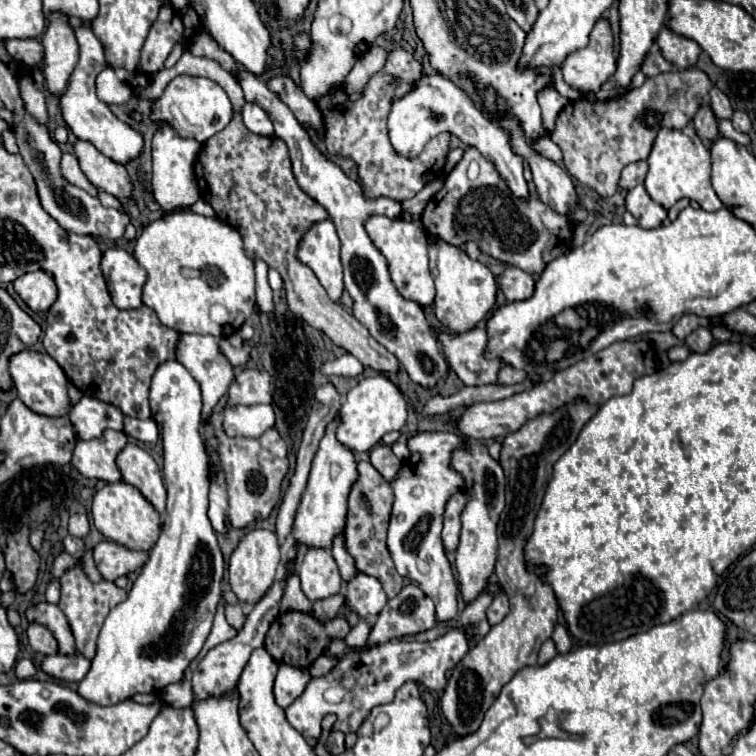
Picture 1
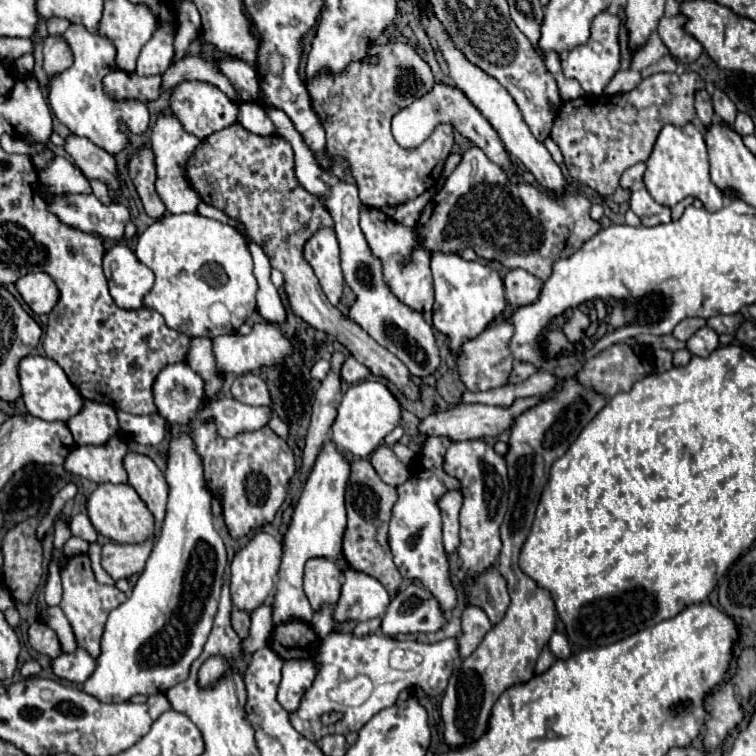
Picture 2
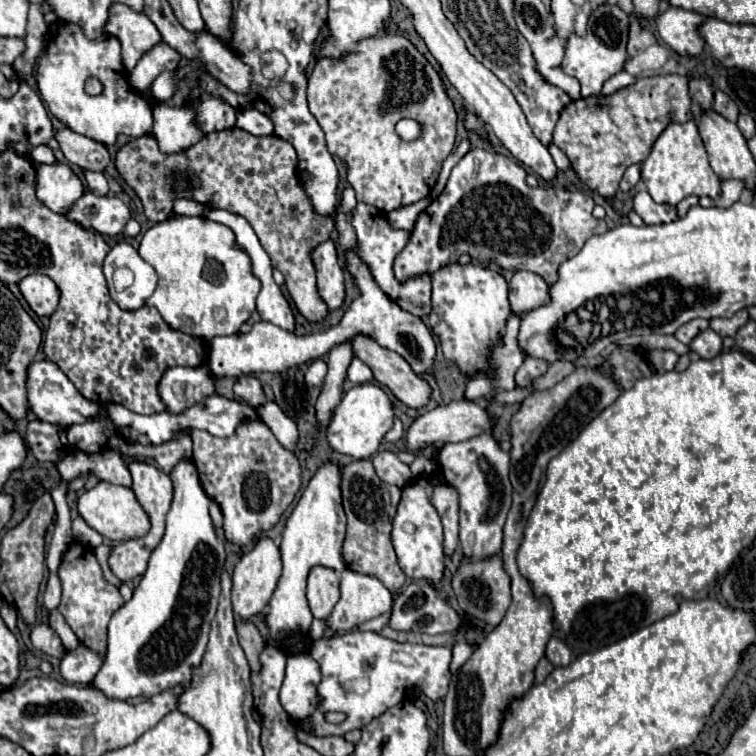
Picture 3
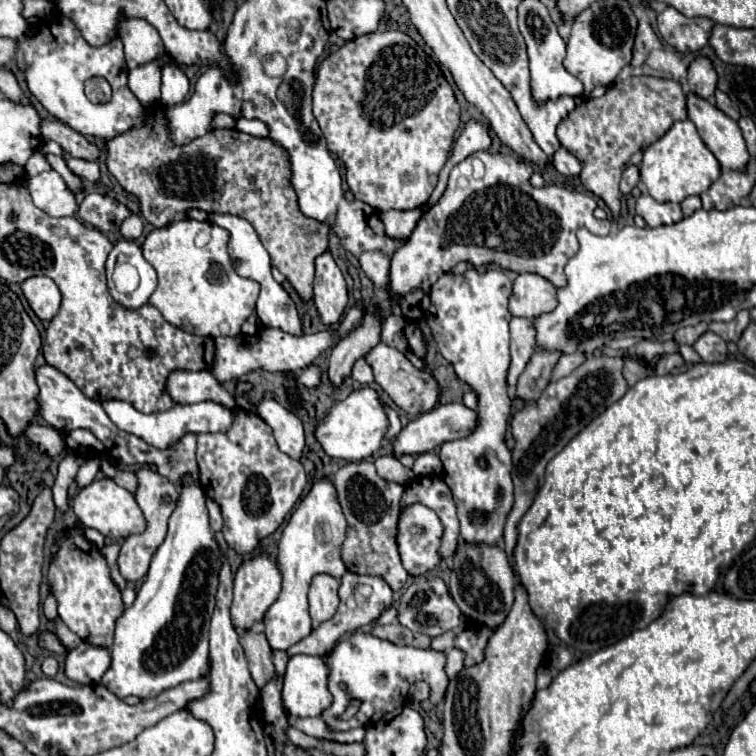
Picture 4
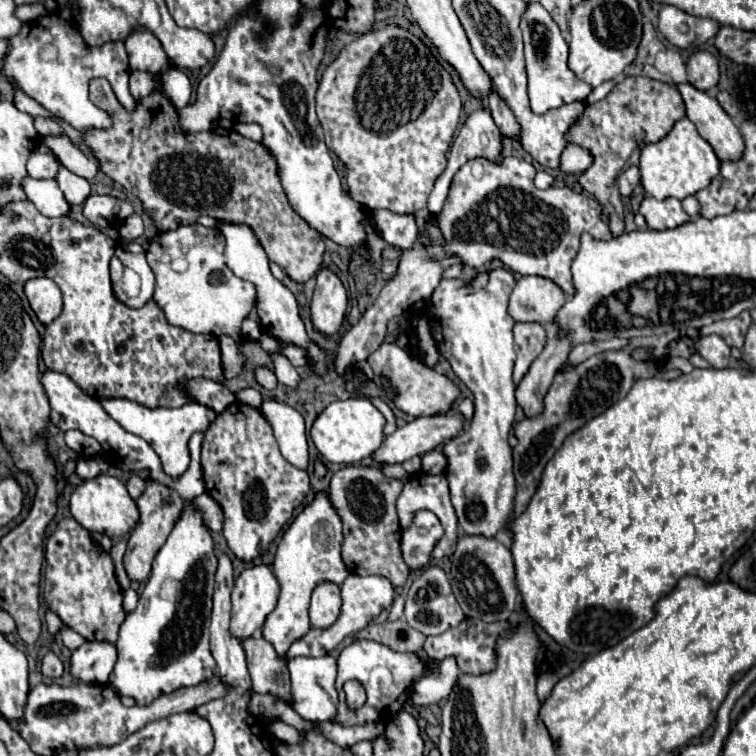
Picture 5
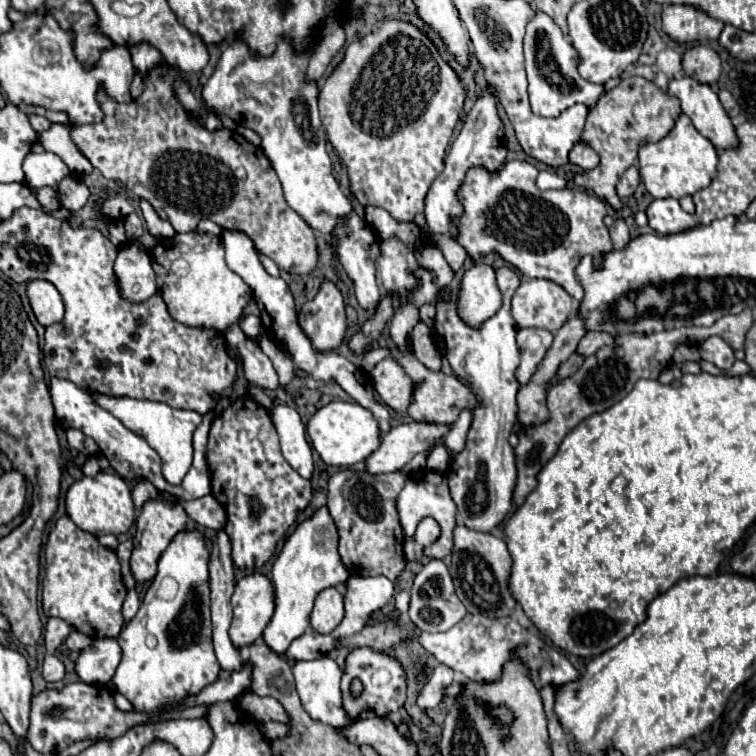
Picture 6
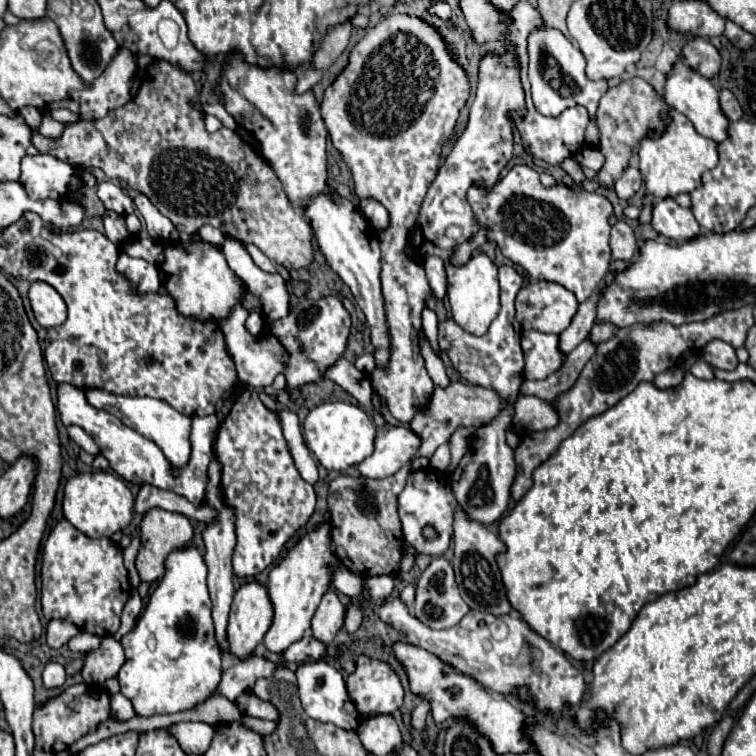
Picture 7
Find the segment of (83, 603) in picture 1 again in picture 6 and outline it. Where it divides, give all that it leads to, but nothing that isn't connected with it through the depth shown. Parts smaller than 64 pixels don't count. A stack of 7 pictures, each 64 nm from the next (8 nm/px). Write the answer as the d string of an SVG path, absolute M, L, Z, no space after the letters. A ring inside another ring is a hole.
M68 516L60 518L48 534L44 548L46 568L42 580L44 614L56 616L72 624L90 638L116 638L124 626L122 602L126 586L120 574L120 562L114 550L100 544L94 534L80 530Z

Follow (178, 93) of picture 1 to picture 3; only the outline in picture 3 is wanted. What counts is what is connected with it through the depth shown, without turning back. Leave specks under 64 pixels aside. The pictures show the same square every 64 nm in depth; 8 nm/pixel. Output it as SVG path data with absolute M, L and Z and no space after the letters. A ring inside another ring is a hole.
M202 96L202 102L196 106L196 122L198 126L204 130L204 134L208 132L216 132L216 130L226 130L232 128L236 124L236 110L212 96Z

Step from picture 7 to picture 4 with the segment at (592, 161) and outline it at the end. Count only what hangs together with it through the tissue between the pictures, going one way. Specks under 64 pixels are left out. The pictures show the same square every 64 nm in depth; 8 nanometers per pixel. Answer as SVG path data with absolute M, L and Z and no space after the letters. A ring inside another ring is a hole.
M560 148L554 156L554 168L564 176L578 176L582 172L582 162L566 148Z

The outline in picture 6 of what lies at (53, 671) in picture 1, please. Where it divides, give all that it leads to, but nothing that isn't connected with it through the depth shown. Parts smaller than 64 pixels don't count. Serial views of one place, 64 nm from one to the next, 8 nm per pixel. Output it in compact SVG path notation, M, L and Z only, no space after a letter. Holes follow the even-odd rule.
M98 638L92 646L80 652L76 662L76 674L86 684L106 684L112 680L118 664L122 660L122 650L116 638Z

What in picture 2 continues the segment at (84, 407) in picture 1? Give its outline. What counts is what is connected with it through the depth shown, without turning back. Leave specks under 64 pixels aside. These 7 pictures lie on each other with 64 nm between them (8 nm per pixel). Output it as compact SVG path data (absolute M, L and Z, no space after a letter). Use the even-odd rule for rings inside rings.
M112 406L108 414L102 410L84 410L68 420L68 428L76 446L104 446L116 432L118 420Z

